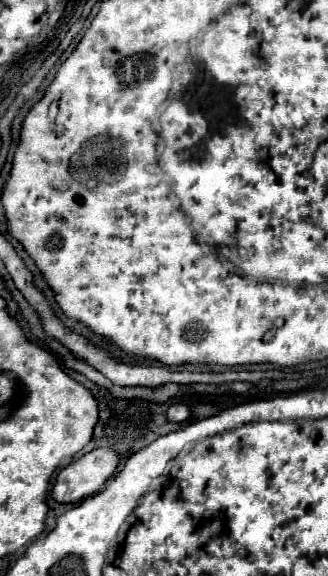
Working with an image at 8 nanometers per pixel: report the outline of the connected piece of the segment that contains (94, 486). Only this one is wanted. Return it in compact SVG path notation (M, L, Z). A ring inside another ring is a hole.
M112 448L92 450L70 466L62 468L52 488L56 502L78 502L96 494L118 468L118 454Z

